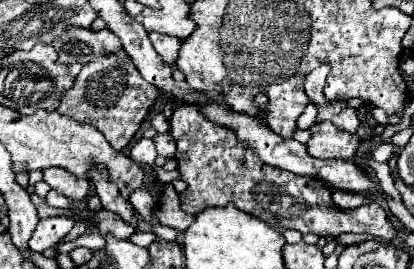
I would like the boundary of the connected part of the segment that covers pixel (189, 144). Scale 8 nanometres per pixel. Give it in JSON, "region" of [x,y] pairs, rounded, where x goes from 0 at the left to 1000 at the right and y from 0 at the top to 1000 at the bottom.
{"region":[[[440,387],[420,409],[415,439],[411,439],[411,506],[425,520],[425,602],[430,602],[430,647],[435,662],[454,684],[454,699],[444,714],[435,714],[435,766],[444,788],[454,796],[483,796],[493,773],[502,766],[546,766],[551,751],[565,751],[570,773],[580,773],[585,788],[599,788],[604,803],[618,803],[628,818],[638,818],[643,833],[662,840],[671,862],[686,862],[696,848],[710,848],[729,870],[768,870],[768,877],[816,877],[826,862],[855,862],[855,870],[903,870],[903,877],[923,877],[923,885],[952,885],[952,848],[937,825],[937,796],[932,781],[913,758],[913,751],[889,751],[860,781],[816,781],[812,758],[802,751],[802,706],[787,677],[768,669],[768,662],[744,662],[744,654],[715,654],[705,639],[686,639],[676,625],[657,625],[652,610],[628,602],[609,558],[585,550],[585,535],[570,520],[570,506],[507,454],[498,431],[488,431],[488,416],[473,394],[454,394]]]}

